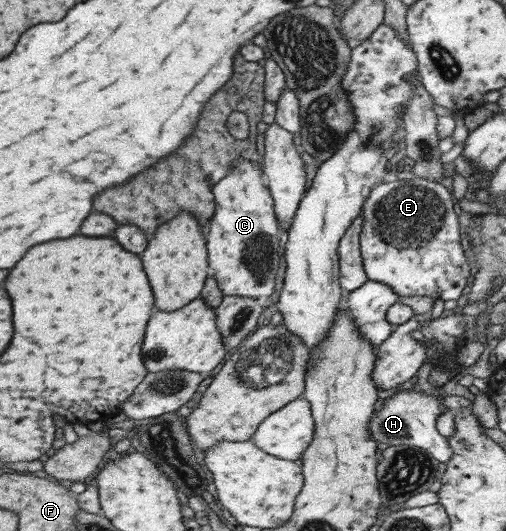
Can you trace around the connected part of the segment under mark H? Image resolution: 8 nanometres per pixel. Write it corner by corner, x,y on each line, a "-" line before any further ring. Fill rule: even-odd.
411,388
402,391
393,391
379,409
375,410
368,421
368,434
381,447
412,446
427,450
435,461
447,463
451,455
451,448
445,437
435,430
435,419
447,407
465,406
465,398
461,396
438,397
425,395
424,392
414,391

